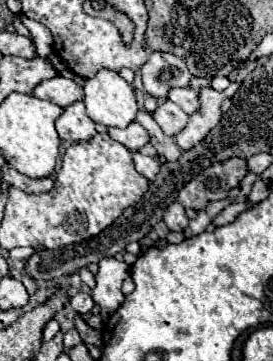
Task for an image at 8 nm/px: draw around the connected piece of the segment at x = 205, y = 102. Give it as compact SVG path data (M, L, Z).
M205 86L201 88L199 92L199 110L195 114L189 116L189 122L187 126L175 136L175 142L179 148L183 150L189 150L193 148L197 142L201 142L211 128L215 128L221 120L221 102L225 96L233 96L235 94L235 86L233 86L233 92L231 90L225 90L225 92L217 92L213 90L211 86Z

